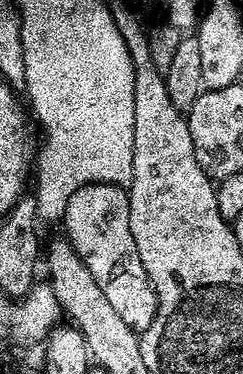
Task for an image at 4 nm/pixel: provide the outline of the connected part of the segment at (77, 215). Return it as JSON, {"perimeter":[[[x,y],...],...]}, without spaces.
{"perimeter":[[[109,180],[88,182],[86,186],[80,186],[67,200],[64,226],[64,237],[73,246],[74,252],[78,254],[87,271],[91,272],[96,284],[99,284],[104,296],[107,296],[108,303],[119,312],[120,319],[125,320],[136,332],[145,331],[157,311],[157,297],[143,268],[143,260],[139,260],[139,248],[135,248],[135,236],[131,236],[128,193],[120,185]]]}

